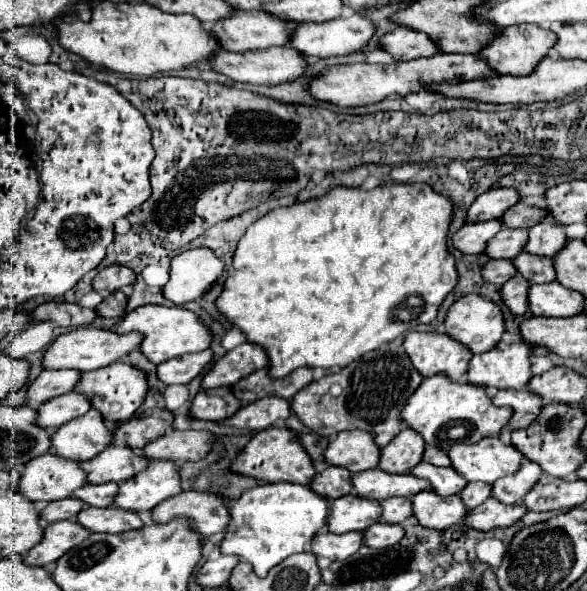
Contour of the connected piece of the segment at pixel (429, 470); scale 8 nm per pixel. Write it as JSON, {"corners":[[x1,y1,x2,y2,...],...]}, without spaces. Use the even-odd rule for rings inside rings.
{"corners":[[421,462,411,470,411,474,429,480,433,484,433,490,439,492,439,496,459,494,467,486,467,480,463,480,463,476,455,472,455,468,441,468,441,466]]}

